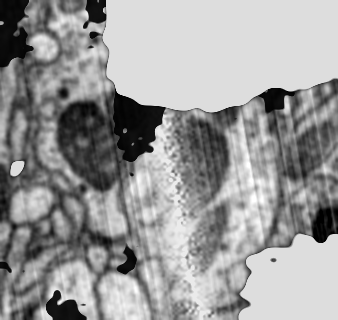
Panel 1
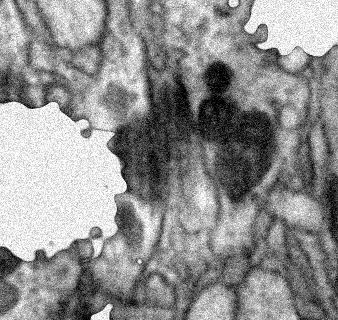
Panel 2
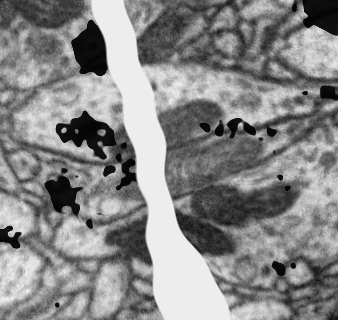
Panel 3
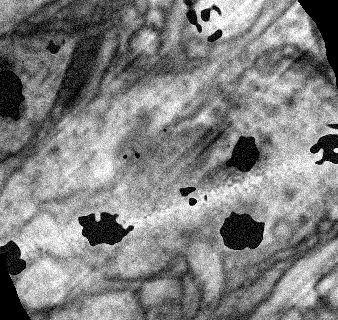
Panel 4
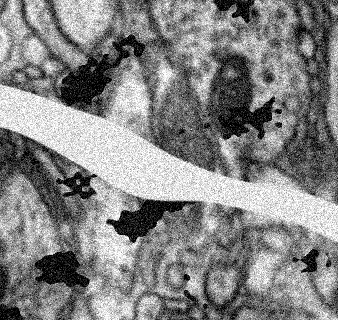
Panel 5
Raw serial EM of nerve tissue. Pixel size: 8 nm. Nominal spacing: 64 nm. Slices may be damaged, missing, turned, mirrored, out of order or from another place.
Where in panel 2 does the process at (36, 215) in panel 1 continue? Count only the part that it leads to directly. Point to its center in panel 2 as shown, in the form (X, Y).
(302, 210)

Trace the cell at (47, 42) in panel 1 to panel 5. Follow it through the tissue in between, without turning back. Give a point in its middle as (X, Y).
(307, 47)

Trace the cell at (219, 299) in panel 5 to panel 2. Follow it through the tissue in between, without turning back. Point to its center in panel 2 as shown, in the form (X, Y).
(225, 23)

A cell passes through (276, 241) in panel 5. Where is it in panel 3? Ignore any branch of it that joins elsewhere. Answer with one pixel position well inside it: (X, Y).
(78, 306)

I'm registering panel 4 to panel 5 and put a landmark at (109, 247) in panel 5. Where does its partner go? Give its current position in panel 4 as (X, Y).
(73, 157)

